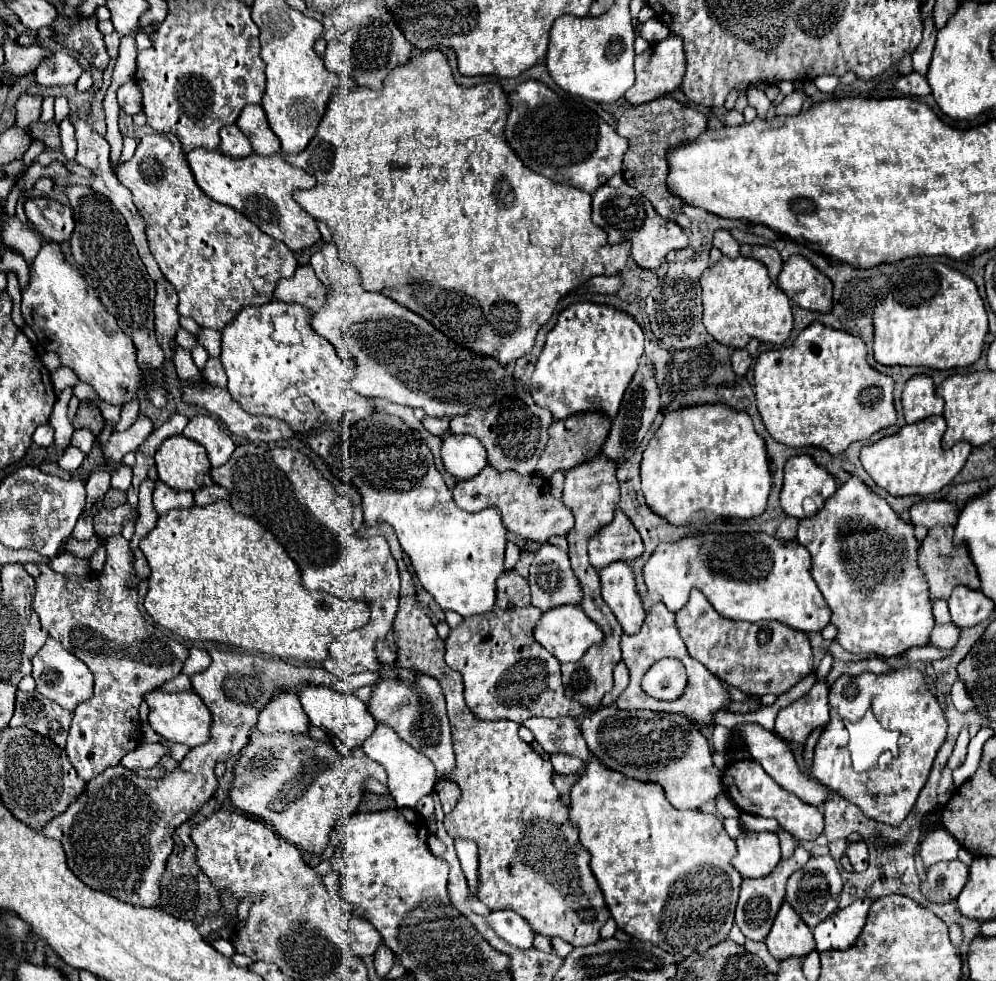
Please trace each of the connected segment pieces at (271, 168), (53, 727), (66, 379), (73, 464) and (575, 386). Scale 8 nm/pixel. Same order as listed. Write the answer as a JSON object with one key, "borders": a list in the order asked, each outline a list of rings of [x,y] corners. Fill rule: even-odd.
{"borders":[[[[194,149],[190,155],[186,155],[188,163],[190,163],[190,169],[194,173],[194,179],[196,183],[200,185],[200,189],[214,201],[222,203],[222,205],[228,205],[236,211],[240,211],[242,215],[246,215],[258,229],[262,229],[266,235],[286,243],[294,253],[296,251],[302,251],[302,249],[308,249],[312,247],[318,239],[320,239],[320,231],[318,231],[318,225],[316,225],[316,219],[310,217],[294,199],[292,199],[292,193],[296,189],[312,189],[316,185],[316,179],[314,175],[286,163],[282,159],[280,153],[276,155],[248,155],[246,159],[230,159],[230,157],[222,157],[220,151],[206,151],[206,149]]],[[[38,691],[16,693],[16,711],[10,719],[10,727],[26,727],[38,731],[40,735],[46,735],[64,747],[70,721],[72,711],[58,707],[58,703],[46,699]]],[[[61,366],[55,372],[51,373],[51,379],[57,395],[67,386],[74,386],[79,382],[74,371],[72,371],[69,367],[64,366]]],[[[70,445],[70,447],[64,451],[64,455],[58,459],[58,465],[60,465],[62,469],[66,469],[66,471],[74,471],[74,469],[78,469],[78,467],[82,465],[82,461],[84,461],[84,453]]],[[[574,303],[560,313],[546,337],[530,393],[534,403],[546,407],[556,421],[586,411],[600,411],[614,419],[642,355],[644,333],[630,315],[608,305]]]]}

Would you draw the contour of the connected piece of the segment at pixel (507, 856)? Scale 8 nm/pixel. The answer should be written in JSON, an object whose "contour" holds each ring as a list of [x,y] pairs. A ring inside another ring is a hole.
{"contour":[[[380,523],[378,527],[362,525],[356,533],[360,537],[382,535],[398,561],[402,581],[400,607],[394,619],[398,665],[438,679],[444,689],[456,755],[454,771],[446,779],[458,783],[462,791],[452,813],[444,817],[444,827],[454,839],[474,839],[478,843],[478,899],[492,911],[516,911],[540,935],[562,937],[574,947],[596,943],[610,913],[590,869],[590,853],[580,845],[578,827],[570,823],[568,807],[560,801],[552,783],[552,763],[518,737],[518,723],[506,719],[480,721],[470,715],[462,697],[462,679],[444,663],[444,641],[438,637],[430,617],[416,605],[414,581],[394,529]]]}

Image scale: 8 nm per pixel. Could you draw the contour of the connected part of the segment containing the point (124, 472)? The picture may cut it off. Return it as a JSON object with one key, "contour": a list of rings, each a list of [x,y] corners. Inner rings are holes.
{"contour":[[[122,464],[120,468],[112,473],[111,488],[118,490],[127,490],[129,483],[132,482],[133,471],[132,468]]]}

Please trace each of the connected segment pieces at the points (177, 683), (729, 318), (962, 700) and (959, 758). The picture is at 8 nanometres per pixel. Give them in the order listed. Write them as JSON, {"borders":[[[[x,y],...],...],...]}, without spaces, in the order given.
{"borders":[[[[180,673],[178,677],[174,677],[168,683],[164,683],[162,689],[166,689],[166,691],[190,691],[192,689],[192,681],[190,681],[188,675]]],[[[722,257],[700,275],[704,325],[718,341],[734,349],[742,349],[750,339],[764,343],[784,343],[792,331],[790,299],[768,277],[766,267],[754,259]]],[[[956,681],[952,687],[952,703],[958,711],[972,711],[974,709],[972,697],[968,697],[968,691],[962,681]]],[[[962,727],[962,729],[960,729],[960,735],[958,735],[958,739],[956,739],[954,753],[952,753],[950,761],[948,761],[948,767],[950,767],[952,771],[958,769],[958,767],[964,763],[966,753],[968,753],[968,741],[970,741],[970,737],[968,737],[968,727]]]]}

